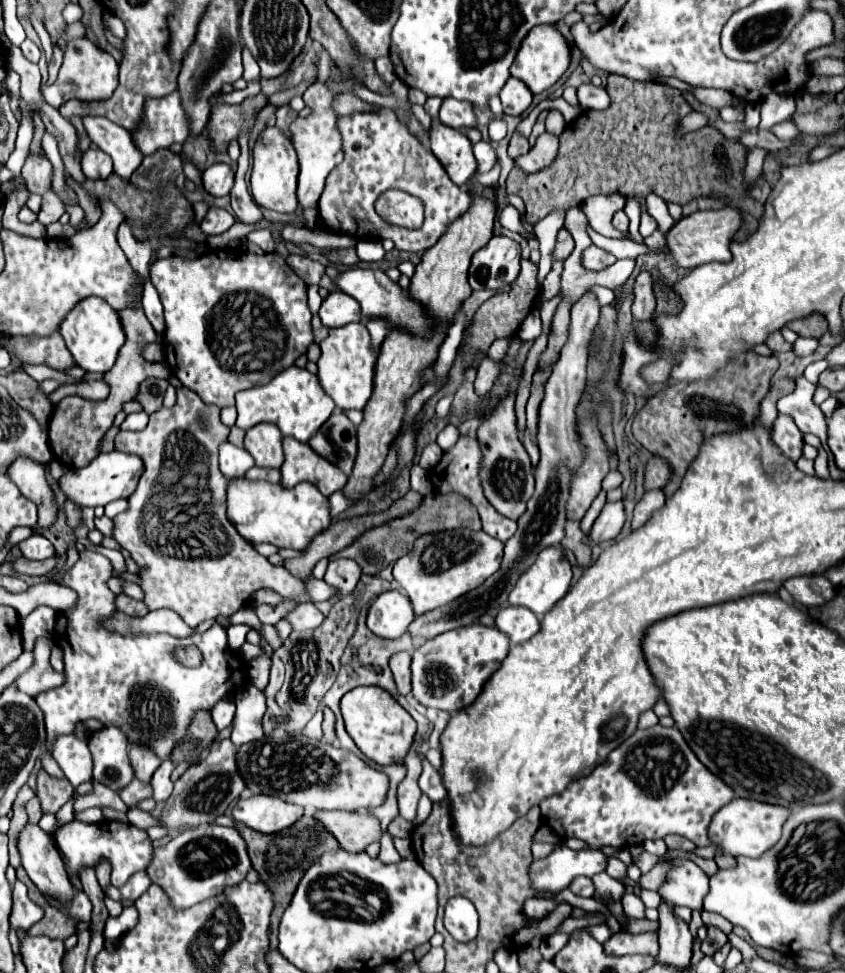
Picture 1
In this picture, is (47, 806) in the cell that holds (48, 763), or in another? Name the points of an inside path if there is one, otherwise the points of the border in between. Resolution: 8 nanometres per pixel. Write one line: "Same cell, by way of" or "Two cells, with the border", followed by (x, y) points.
Two cells, with the border (43, 769), (45, 770), (45, 772), (47, 772), (47, 774), (53, 776), (54, 778), (59, 778), (59, 780), (66, 779)

